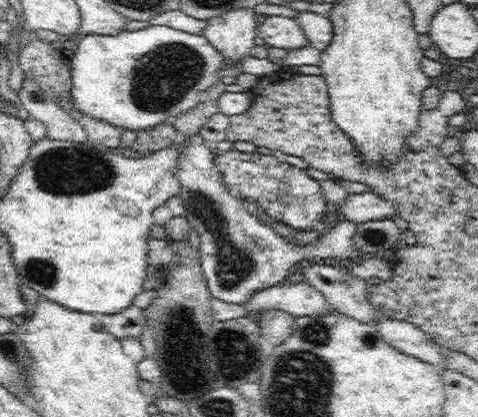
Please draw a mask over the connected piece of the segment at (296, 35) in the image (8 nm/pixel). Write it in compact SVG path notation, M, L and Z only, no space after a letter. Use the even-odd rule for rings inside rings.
M270 16L259 20L257 34L270 47L288 51L306 46L309 40L300 26L300 21L284 16Z

